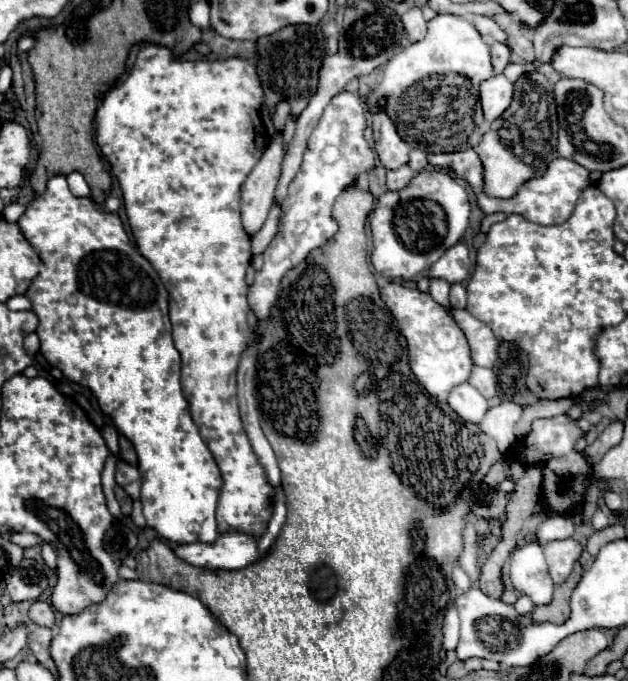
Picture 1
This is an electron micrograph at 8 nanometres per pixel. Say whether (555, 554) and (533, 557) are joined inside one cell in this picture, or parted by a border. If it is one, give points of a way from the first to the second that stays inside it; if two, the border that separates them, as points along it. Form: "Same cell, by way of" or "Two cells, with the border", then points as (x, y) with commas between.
Two cells, with the border (542, 546), (552, 581), (555, 584)

